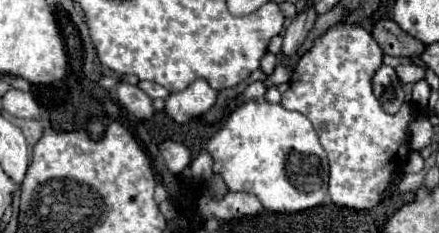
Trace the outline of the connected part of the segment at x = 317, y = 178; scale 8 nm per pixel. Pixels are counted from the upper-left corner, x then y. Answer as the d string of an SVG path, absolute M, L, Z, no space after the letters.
M247 102L239 106L225 122L225 126L209 140L205 148L215 164L213 172L221 174L229 190L233 192L251 192L261 204L271 212L301 212L313 206L319 206L327 194L329 184L329 162L325 150L319 144L317 132L311 122L301 112L285 110L281 104L269 102Z

